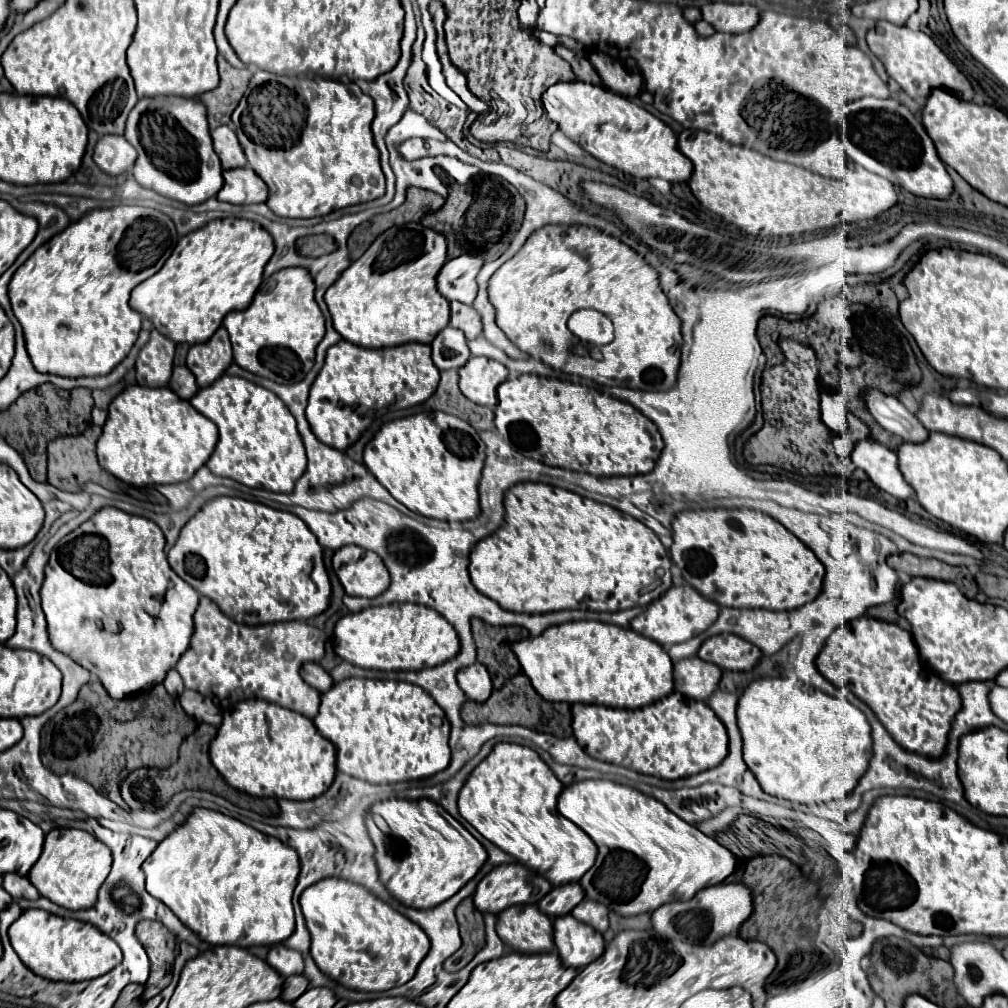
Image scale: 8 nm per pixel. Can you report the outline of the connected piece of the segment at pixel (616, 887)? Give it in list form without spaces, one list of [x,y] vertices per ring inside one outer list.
[[[600,779],[600,781],[578,781],[568,785],[558,797],[558,811],[566,819],[576,823],[584,833],[588,833],[592,841],[598,845],[596,863],[580,879],[586,897],[604,903],[610,911],[616,911],[624,917],[652,913],[664,903],[688,901],[700,889],[722,883],[736,869],[736,857],[720,843],[716,843],[712,837],[706,837],[694,825],[678,819],[678,815],[674,815],[654,797],[648,797],[632,787],[614,781]]]

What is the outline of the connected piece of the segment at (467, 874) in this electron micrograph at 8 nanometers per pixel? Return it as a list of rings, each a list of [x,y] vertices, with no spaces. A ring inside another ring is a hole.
[[[388,799],[376,803],[366,817],[370,839],[376,847],[380,881],[406,907],[432,909],[456,895],[484,865],[486,849],[446,809],[428,799]],[[374,815],[380,815],[388,831],[382,831]]]

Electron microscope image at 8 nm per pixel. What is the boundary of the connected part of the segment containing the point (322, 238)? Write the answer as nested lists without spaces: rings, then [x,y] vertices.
[[[310,235],[310,237],[302,237],[296,243],[298,253],[306,255],[306,257],[320,257],[320,255],[328,255],[336,249],[336,243],[330,235]]]

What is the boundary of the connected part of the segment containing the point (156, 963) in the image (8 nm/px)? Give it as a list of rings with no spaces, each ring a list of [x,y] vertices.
[[[140,921],[136,927],[136,937],[150,957],[150,977],[144,991],[144,999],[150,999],[170,983],[168,971],[174,963],[174,951],[168,943],[174,943],[176,937],[160,921]]]

